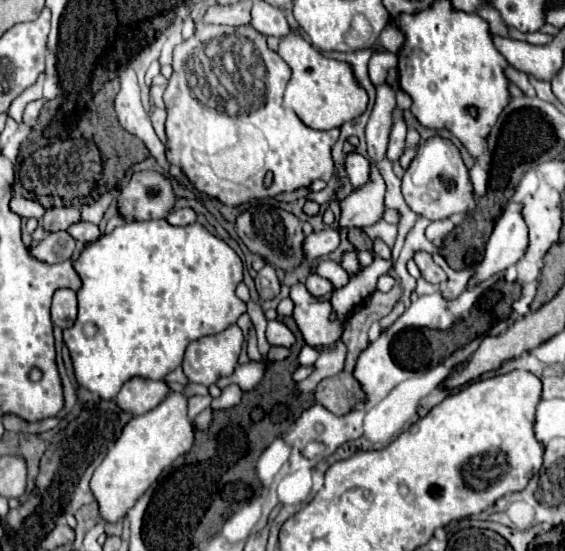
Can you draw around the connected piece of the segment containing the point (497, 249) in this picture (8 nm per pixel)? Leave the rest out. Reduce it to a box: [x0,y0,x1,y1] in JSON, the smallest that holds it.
[466,198,528,288]

